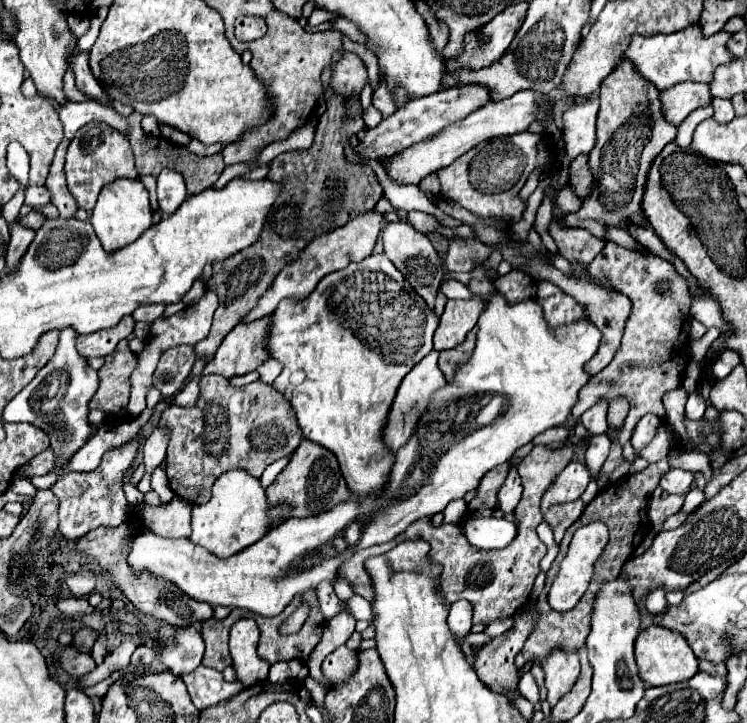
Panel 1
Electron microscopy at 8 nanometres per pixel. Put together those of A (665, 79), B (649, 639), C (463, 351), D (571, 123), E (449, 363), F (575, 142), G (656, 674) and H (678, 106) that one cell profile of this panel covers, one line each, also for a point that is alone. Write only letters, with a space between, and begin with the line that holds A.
A
B G
C E
D F
H

